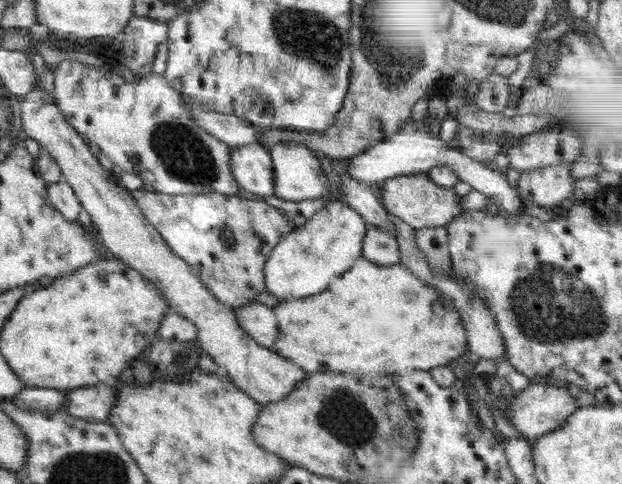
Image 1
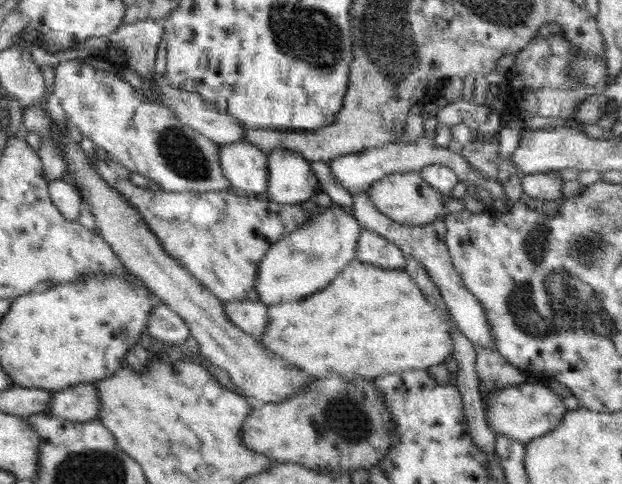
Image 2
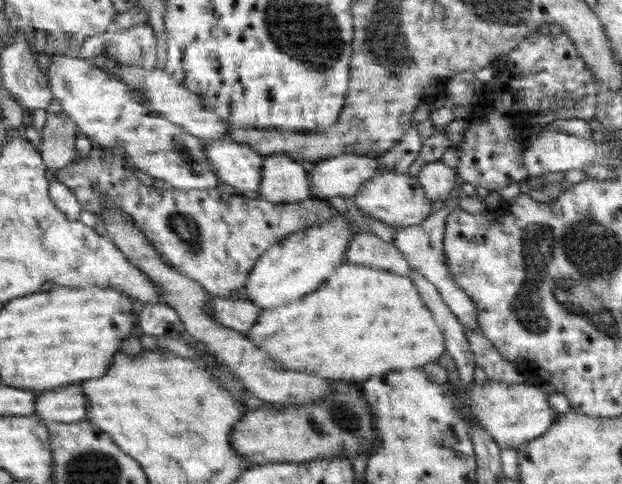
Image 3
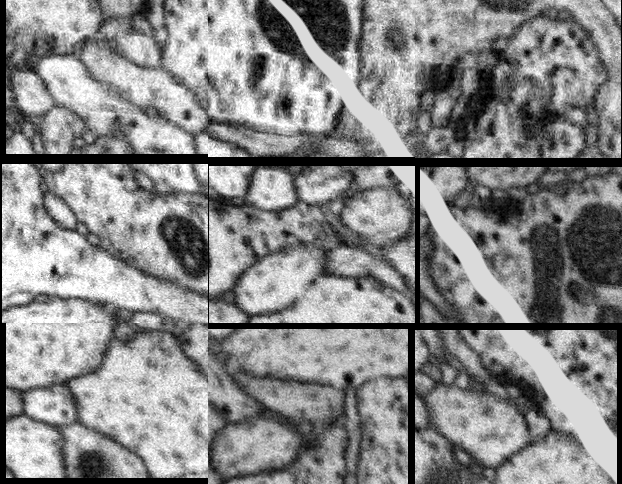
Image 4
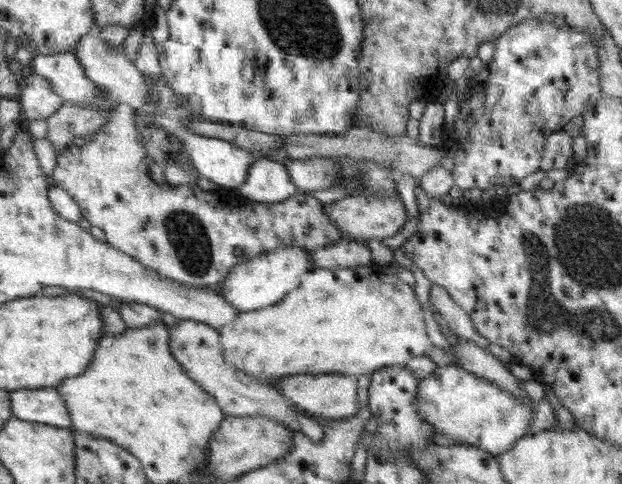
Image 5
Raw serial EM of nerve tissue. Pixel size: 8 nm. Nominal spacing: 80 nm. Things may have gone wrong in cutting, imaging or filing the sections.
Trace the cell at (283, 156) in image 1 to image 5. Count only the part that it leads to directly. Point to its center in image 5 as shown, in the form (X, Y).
(268, 182)

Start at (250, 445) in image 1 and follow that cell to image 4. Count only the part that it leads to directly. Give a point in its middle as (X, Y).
(149, 396)

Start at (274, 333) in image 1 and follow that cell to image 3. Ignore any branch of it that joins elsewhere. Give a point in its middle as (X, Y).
(234, 313)

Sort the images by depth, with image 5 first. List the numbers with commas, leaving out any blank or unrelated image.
5, 4, 3, 2, 1

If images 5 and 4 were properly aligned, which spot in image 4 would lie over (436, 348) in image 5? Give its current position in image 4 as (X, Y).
(425, 361)

